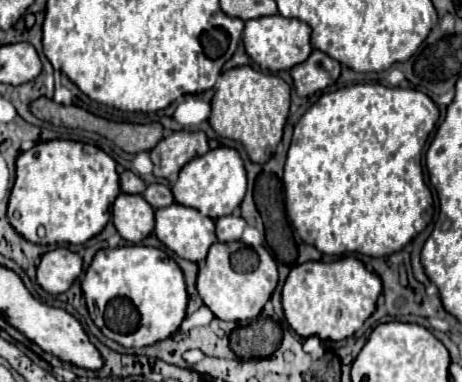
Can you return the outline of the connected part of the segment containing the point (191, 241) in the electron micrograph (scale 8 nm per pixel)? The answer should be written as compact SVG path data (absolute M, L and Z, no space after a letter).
M172 203L170 207L162 207L156 211L156 237L178 257L200 263L206 259L208 249L216 243L216 233L214 233L214 221L210 217L202 217L196 209L184 207L180 203Z

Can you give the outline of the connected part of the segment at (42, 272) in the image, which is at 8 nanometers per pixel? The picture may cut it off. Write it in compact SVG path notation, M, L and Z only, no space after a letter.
M58 247L42 257L38 265L38 283L44 291L58 295L68 291L80 273L82 257L66 247Z

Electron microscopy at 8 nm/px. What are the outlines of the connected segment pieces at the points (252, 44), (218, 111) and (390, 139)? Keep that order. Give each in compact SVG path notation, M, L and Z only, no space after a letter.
M266 15L266 17L246 21L242 41L250 59L256 65L260 65L260 69L274 71L274 73L282 69L292 69L294 65L306 61L308 55L312 53L310 27L298 19L288 19L282 15Z
M250 65L234 67L222 73L214 85L210 127L220 135L244 145L252 163L266 163L278 143L282 141L282 129L290 107L290 87L284 79L272 73L262 73Z
M358 83L358 85L342 87L338 91L324 93L296 123L292 145L290 145L288 157L286 157L284 177L282 177L284 191L286 191L286 211L288 211L288 217L296 229L296 233L302 237L302 241L308 245L314 245L316 249L320 249L320 253L326 253L326 255L362 253L362 255L370 255L370 257L386 257L386 255L392 255L392 253L400 251L402 247L406 247L432 221L432 213L434 213L432 193L424 183L420 153L422 153L422 147L428 141L428 135L434 129L438 117L440 117L440 113L438 113L438 107L434 105L434 101L426 93L416 91L416 89L384 87L378 83Z

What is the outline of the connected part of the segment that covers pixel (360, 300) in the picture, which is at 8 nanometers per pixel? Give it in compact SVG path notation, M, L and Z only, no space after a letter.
M340 257L332 263L310 261L292 267L282 289L282 307L286 321L300 337L316 335L324 341L342 341L352 337L376 311L380 293L380 277L370 273L356 257Z

